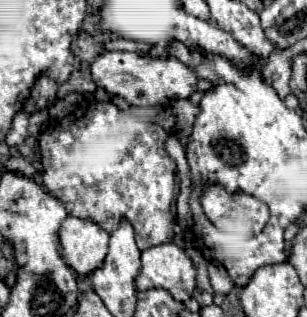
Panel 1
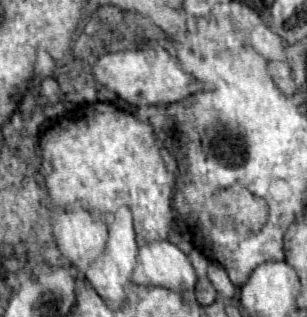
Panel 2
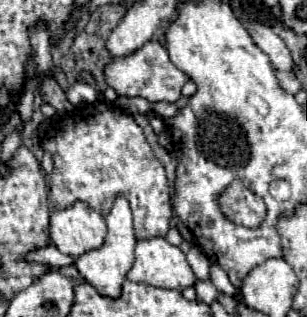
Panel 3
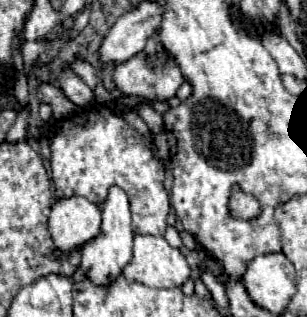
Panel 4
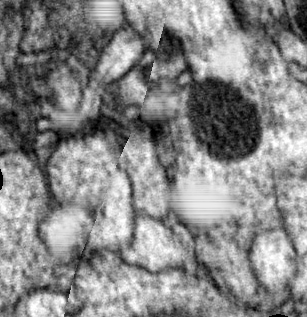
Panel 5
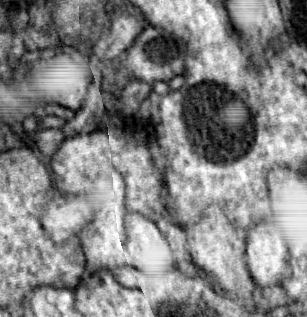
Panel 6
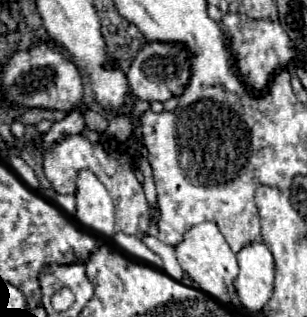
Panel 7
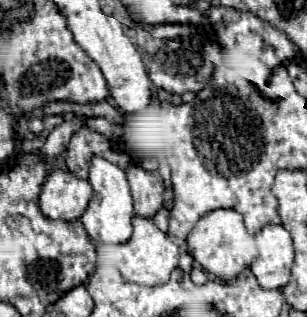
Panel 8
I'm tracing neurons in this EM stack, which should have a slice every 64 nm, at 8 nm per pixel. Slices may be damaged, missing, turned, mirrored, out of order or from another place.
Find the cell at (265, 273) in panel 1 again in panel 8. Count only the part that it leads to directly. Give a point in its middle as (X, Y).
(275, 261)

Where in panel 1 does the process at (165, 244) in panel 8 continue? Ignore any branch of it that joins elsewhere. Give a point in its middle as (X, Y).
(168, 267)

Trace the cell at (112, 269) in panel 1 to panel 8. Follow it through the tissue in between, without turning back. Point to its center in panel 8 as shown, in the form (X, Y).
(109, 214)

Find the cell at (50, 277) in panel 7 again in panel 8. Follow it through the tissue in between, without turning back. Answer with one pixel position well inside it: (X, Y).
(77, 306)

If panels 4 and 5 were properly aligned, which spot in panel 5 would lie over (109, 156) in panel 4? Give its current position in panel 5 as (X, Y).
(106, 170)

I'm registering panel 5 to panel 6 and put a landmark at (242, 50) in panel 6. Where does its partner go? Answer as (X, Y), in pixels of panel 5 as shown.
(247, 47)

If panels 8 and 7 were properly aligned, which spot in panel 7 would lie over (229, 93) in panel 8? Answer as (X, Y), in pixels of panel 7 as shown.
(214, 97)

